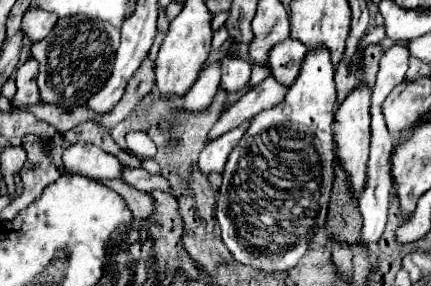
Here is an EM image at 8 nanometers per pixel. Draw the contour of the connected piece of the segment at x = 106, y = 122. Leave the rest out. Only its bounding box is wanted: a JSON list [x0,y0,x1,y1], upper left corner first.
[100,55,154,127]

